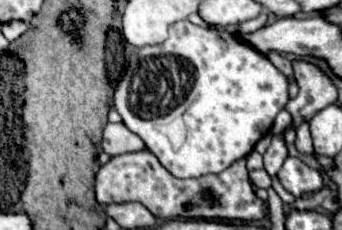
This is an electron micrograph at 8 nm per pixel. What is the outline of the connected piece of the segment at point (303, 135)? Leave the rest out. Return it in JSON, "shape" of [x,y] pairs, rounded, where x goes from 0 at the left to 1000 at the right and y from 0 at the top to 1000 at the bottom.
{"shape":[[[886,530],[868,548],[868,600],[863,635],[886,670],[915,670],[915,626],[909,626],[909,574],[904,574],[904,530]]]}

